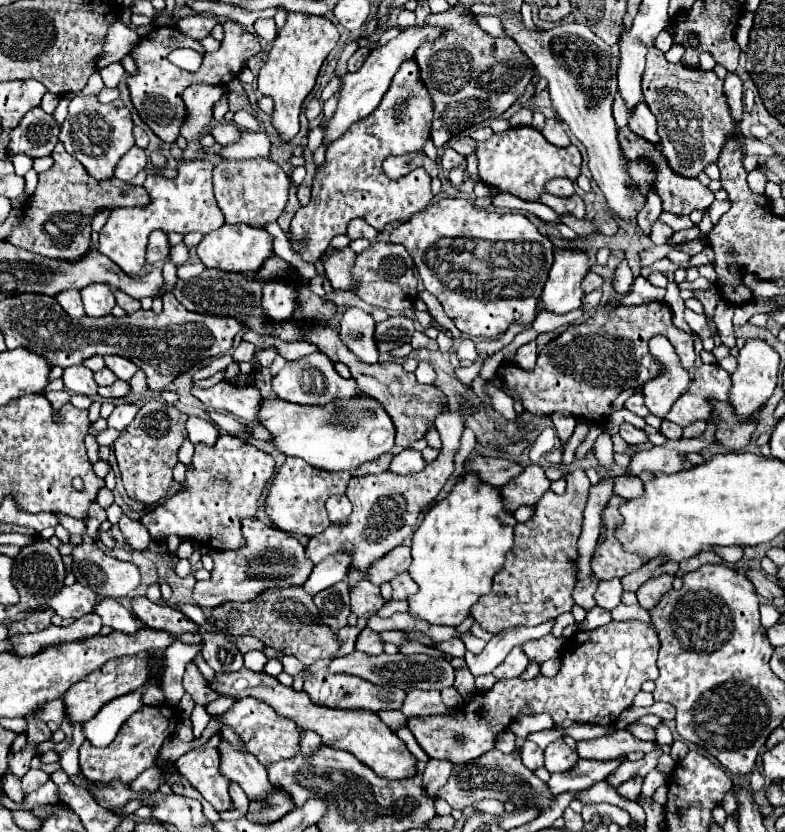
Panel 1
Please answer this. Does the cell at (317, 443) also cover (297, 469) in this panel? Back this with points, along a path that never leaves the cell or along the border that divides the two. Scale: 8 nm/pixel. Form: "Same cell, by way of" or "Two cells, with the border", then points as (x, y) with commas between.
Two cells, with the border (287, 457), (302, 458), (307, 464), (319, 470), (329, 472), (347, 471), (351, 473)

